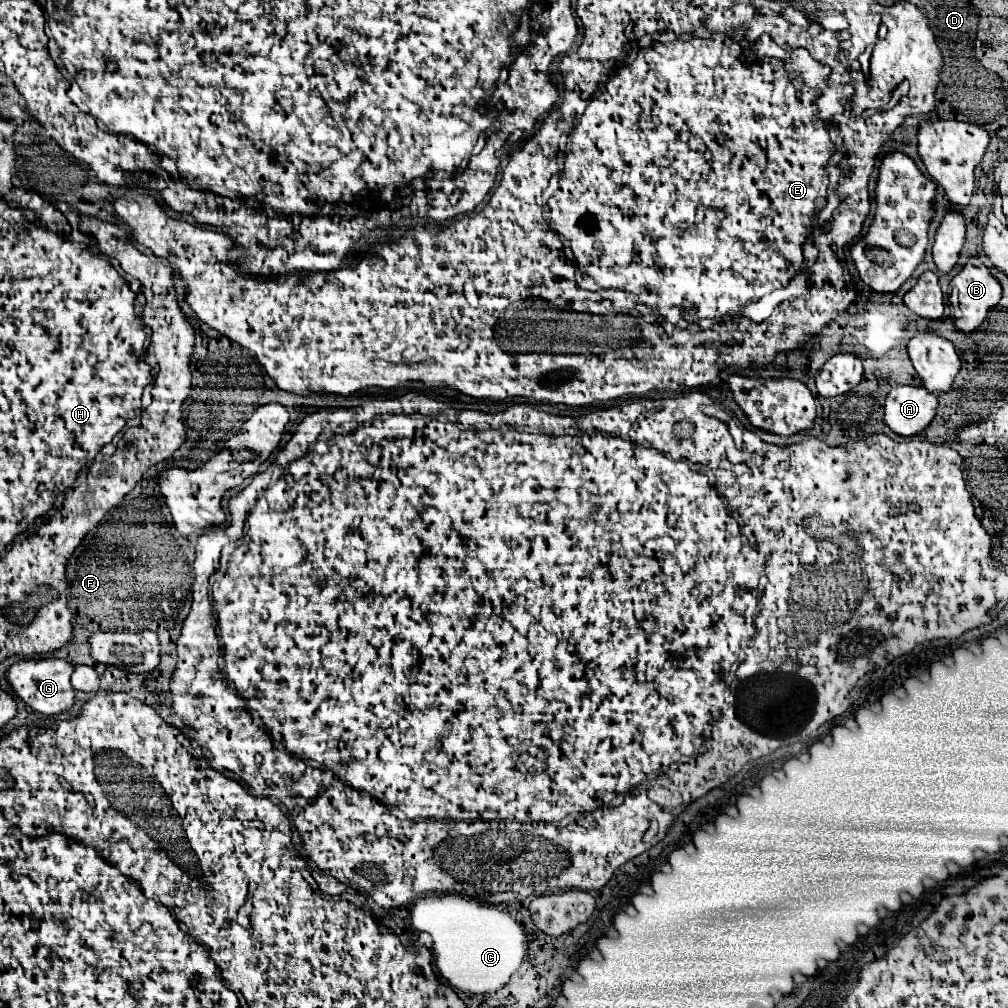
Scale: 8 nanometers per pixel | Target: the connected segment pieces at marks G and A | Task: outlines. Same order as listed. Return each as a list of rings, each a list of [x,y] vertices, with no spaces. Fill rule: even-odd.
[[[39,657],[39,659],[19,659],[7,669],[7,683],[11,685],[13,693],[31,709],[43,713],[43,715],[55,715],[73,705],[75,689],[69,683],[69,677],[73,673],[73,665],[55,659],[55,657]]]
[[[895,385],[885,399],[883,421],[899,435],[921,433],[937,415],[939,399],[925,387]]]

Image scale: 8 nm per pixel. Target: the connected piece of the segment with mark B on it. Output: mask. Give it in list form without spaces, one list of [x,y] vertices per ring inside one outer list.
[[[973,255],[969,257],[969,261],[963,265],[963,269],[951,279],[951,299],[955,299],[955,303],[951,305],[951,317],[957,329],[969,333],[979,329],[979,325],[987,319],[987,311],[997,307],[999,299],[1001,299],[1001,283],[999,279],[991,273],[991,269],[981,261],[981,257]]]

